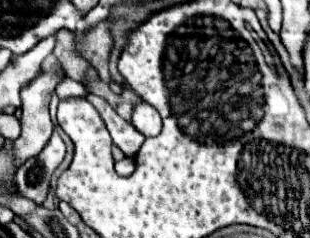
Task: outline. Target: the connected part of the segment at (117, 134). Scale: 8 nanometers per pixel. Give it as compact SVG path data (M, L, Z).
M94 93L88 95L90 103L98 109L100 117L104 119L110 135L112 135L112 141L124 151L126 157L135 157L140 147L144 143L144 135L136 131L136 127L128 121L124 121L112 107L108 101L104 101L102 97L96 97Z

